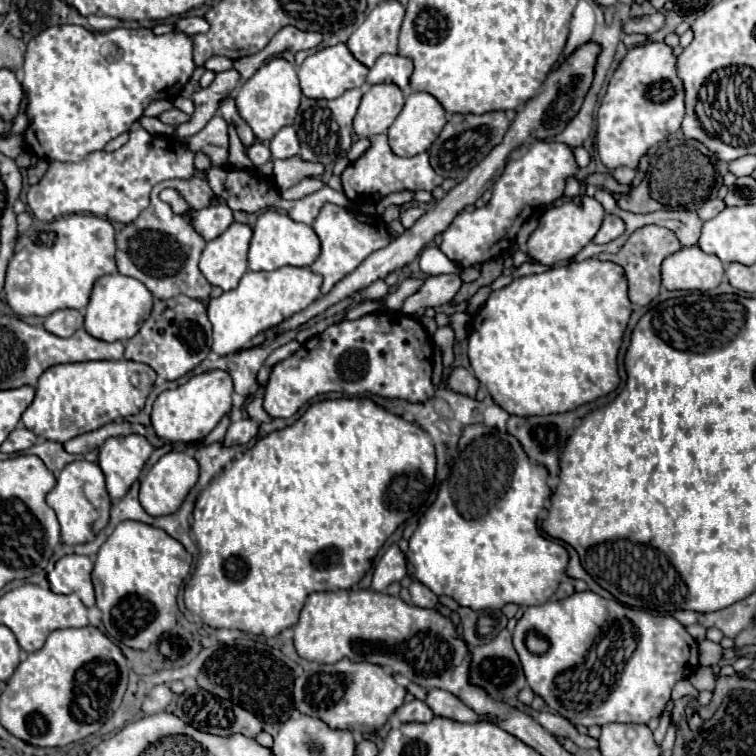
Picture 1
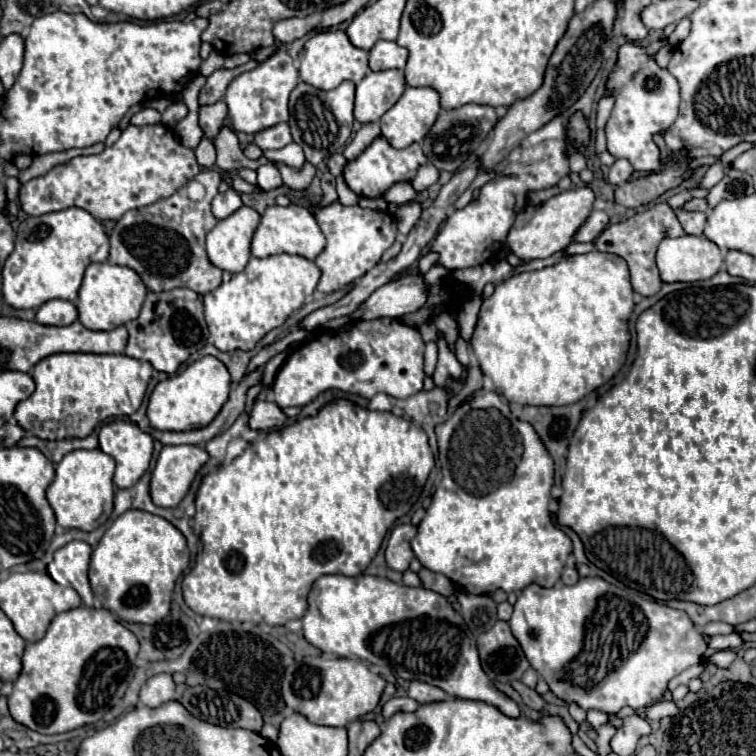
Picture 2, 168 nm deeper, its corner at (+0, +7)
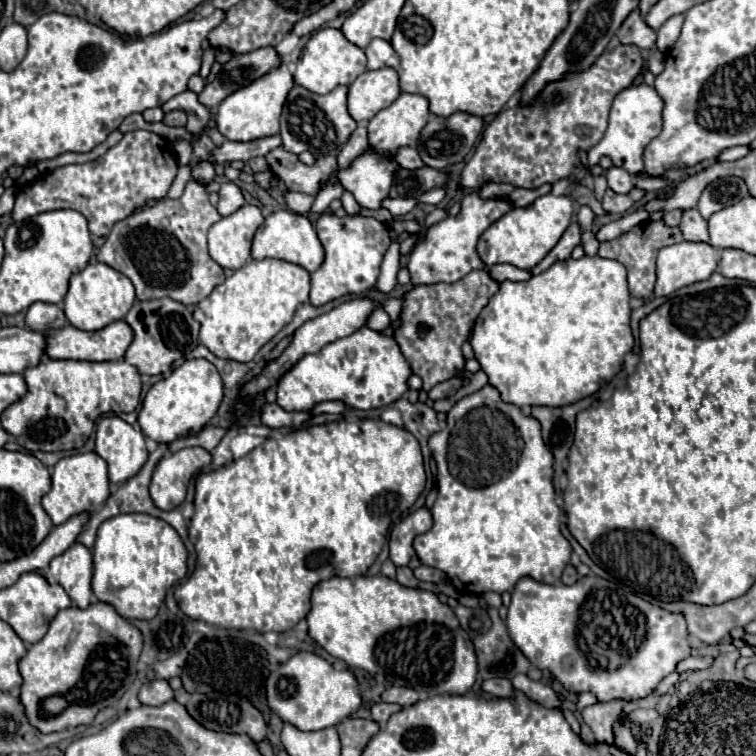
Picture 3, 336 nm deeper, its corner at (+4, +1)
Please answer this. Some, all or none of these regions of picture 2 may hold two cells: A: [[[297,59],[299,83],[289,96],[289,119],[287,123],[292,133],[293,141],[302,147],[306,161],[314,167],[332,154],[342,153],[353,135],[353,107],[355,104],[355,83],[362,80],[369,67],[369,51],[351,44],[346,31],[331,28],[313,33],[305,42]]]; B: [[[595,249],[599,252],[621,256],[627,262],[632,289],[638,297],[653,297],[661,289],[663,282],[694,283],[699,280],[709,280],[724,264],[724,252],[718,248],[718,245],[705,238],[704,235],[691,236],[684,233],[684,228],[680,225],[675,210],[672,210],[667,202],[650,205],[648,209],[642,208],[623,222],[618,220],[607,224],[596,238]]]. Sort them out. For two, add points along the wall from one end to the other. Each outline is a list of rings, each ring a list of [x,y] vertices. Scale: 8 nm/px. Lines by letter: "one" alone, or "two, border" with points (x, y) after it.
A: two, border (300, 80), (325, 90), (335, 87), (346, 79), (355, 82)
B: two, border (685, 234), (678, 237), (666, 237), (657, 246), (654, 260), (662, 282)

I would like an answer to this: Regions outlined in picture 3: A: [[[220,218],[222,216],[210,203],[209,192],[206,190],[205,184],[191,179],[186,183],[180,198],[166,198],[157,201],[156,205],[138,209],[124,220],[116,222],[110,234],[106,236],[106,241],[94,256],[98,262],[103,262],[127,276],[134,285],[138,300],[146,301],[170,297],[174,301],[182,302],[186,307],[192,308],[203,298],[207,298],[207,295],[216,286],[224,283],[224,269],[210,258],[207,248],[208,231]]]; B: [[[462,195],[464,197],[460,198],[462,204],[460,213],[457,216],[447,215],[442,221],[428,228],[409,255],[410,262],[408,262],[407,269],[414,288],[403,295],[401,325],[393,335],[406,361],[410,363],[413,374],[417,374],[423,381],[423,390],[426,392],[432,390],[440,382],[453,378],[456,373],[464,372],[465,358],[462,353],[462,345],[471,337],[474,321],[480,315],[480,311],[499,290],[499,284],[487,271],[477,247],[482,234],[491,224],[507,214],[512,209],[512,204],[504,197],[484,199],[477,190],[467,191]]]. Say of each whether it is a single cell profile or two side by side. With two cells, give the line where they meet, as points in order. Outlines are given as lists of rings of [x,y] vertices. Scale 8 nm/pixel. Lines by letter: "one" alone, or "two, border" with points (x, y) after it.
A: one
B: two, border (486, 269), (471, 270), (453, 282), (437, 281), (435, 283), (419, 284), (414, 287)

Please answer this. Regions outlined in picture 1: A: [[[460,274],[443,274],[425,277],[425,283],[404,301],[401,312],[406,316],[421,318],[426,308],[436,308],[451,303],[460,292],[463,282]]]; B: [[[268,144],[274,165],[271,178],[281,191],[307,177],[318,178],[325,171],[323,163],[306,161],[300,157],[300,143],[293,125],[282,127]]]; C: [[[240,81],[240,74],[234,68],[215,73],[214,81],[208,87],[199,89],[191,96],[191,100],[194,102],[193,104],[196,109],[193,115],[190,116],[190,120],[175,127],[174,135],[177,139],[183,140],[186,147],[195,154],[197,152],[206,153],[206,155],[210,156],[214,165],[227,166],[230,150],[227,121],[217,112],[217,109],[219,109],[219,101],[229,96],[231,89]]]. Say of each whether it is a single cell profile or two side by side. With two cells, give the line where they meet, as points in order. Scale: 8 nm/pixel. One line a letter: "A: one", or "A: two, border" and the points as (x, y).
A: one
B: two, border (299, 154), (288, 158), (272, 159)
C: two, border (217, 113), (201, 129), (183, 140)

